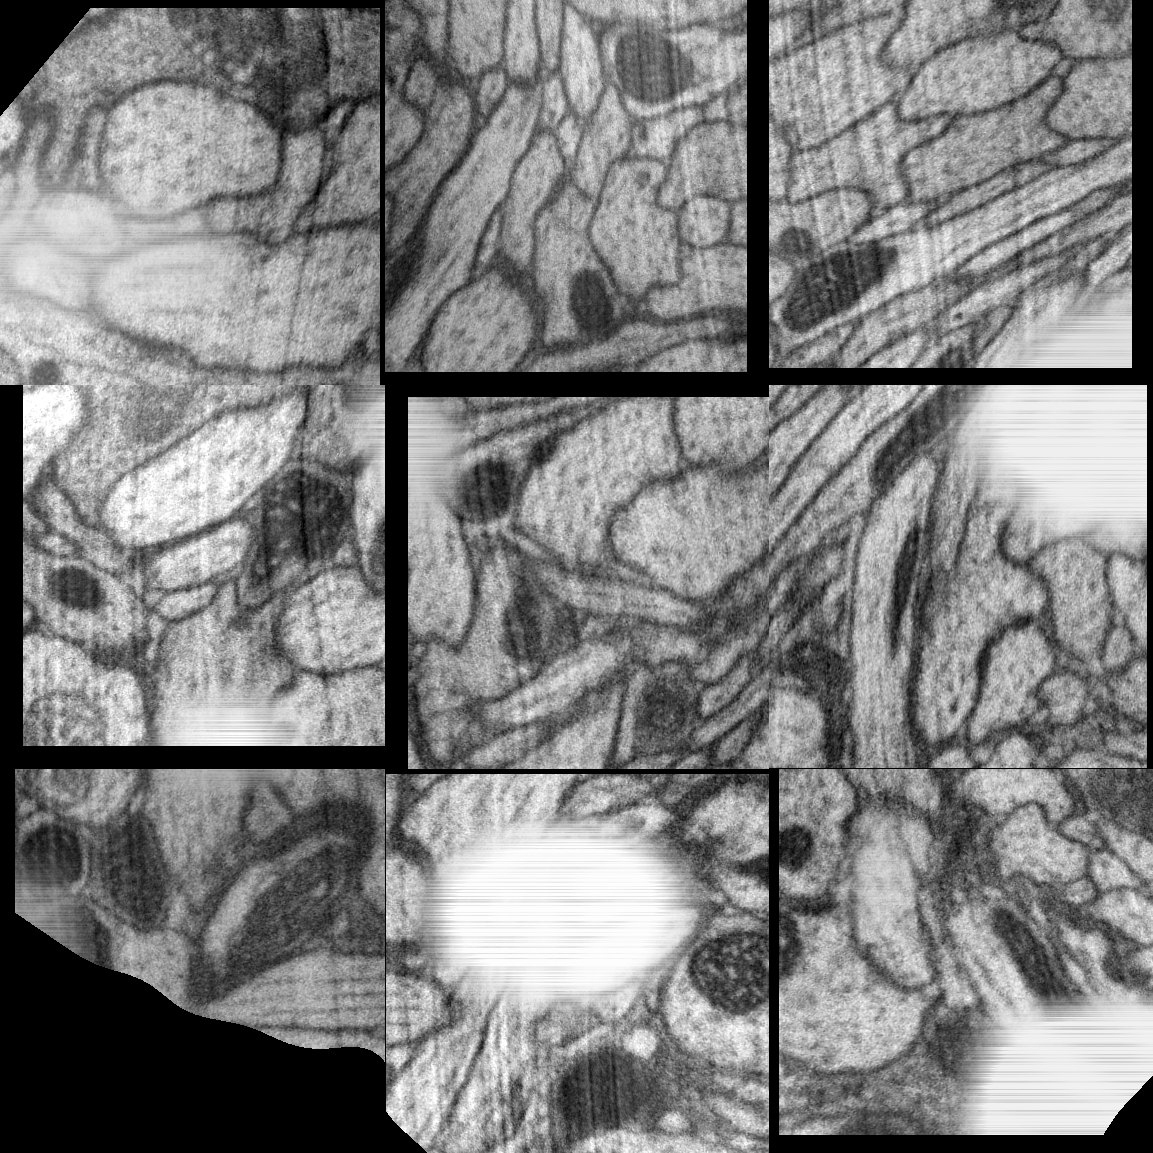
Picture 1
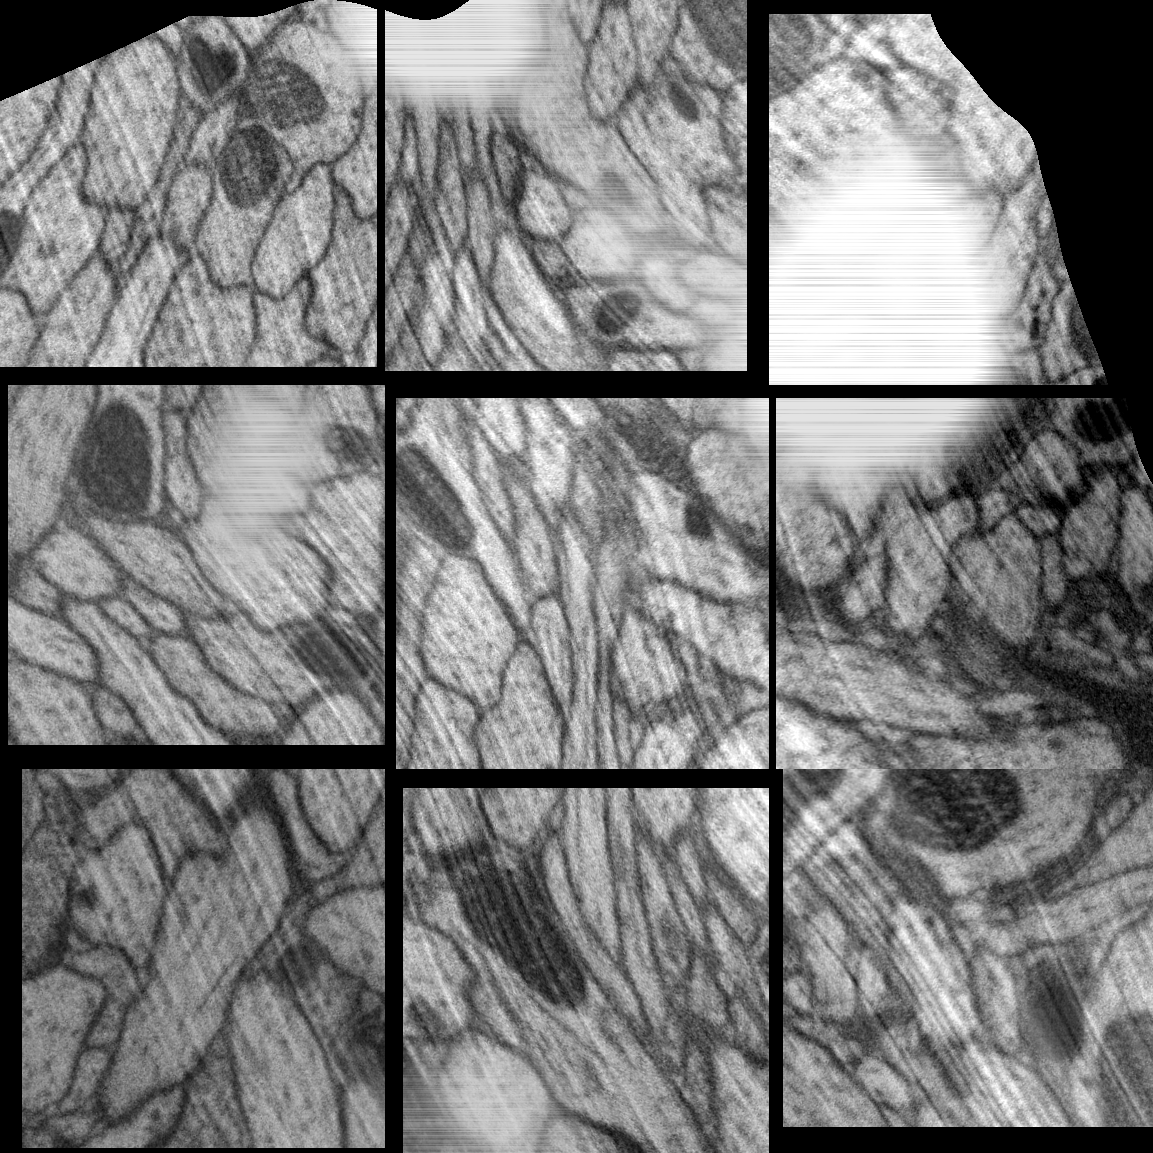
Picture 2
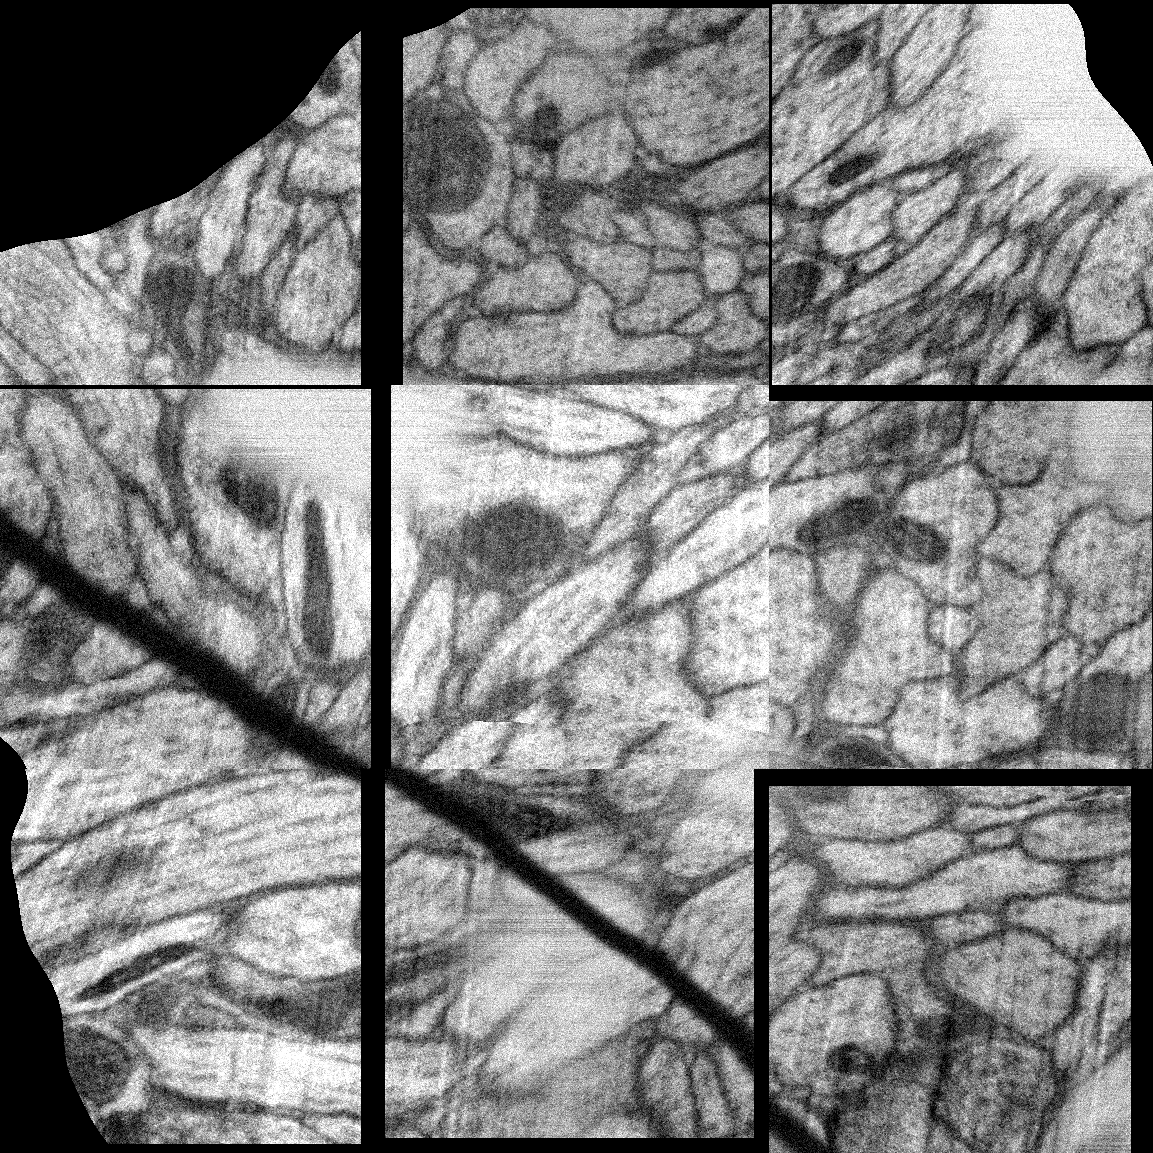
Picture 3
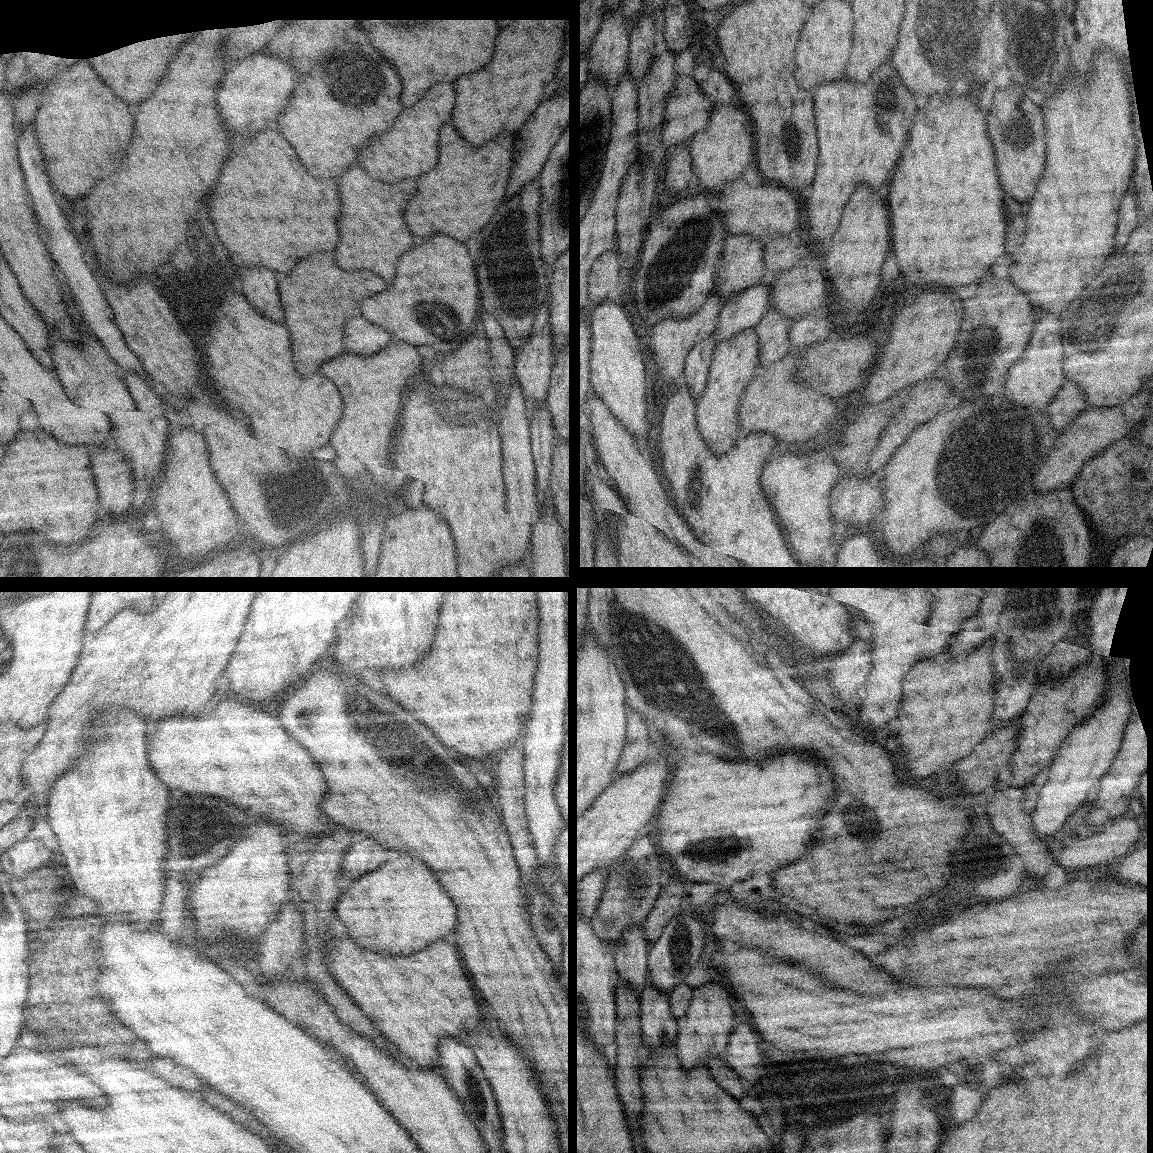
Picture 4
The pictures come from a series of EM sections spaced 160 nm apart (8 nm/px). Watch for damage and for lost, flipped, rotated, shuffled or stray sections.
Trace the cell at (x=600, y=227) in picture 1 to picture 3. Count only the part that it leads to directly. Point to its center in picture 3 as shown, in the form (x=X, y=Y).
(x=931, y=726)

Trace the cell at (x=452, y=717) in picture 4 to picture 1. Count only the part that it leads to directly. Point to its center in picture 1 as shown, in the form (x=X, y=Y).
(x=696, y=533)

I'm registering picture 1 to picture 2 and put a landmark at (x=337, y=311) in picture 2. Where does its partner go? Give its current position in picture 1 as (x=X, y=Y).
(x=941, y=162)

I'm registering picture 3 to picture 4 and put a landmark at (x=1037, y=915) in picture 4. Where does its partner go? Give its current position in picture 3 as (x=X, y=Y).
(x=138, y=395)

